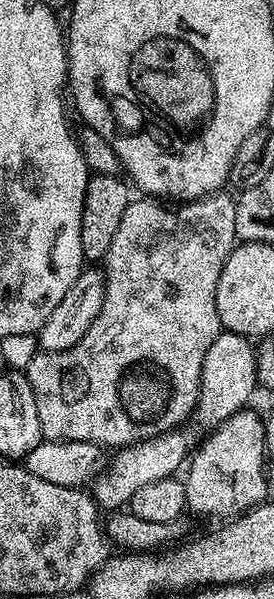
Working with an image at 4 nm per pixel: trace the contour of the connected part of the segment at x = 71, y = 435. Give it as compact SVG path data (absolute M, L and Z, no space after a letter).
M215 193L206 195L202 199L191 199L189 201L179 202L177 205L171 205L166 201L159 201L153 197L134 197L131 198L128 209L124 209L124 218L120 221L120 225L116 228L116 237L112 237L112 245L108 245L108 253L104 260L104 278L106 288L104 289L104 301L100 305L100 313L96 317L96 321L92 321L92 325L88 329L88 333L84 333L84 337L80 337L80 341L76 341L76 345L72 345L72 349L67 351L43 351L39 350L34 355L24 370L26 380L32 385L32 393L36 397L36 413L40 413L40 429L42 430L43 439L59 439L60 441L84 441L85 443L96 443L103 449L121 449L123 447L131 447L133 443L142 443L146 439L155 439L157 435L164 435L168 431L172 431L183 426L182 422L186 418L195 414L198 406L198 394L200 393L200 385L202 384L202 366L204 365L204 357L208 353L208 349L212 349L212 341L216 341L216 337L222 334L224 328L220 317L216 313L216 285L220 281L220 273L224 269L226 259L236 246L238 234L236 233L236 199L232 194Z

